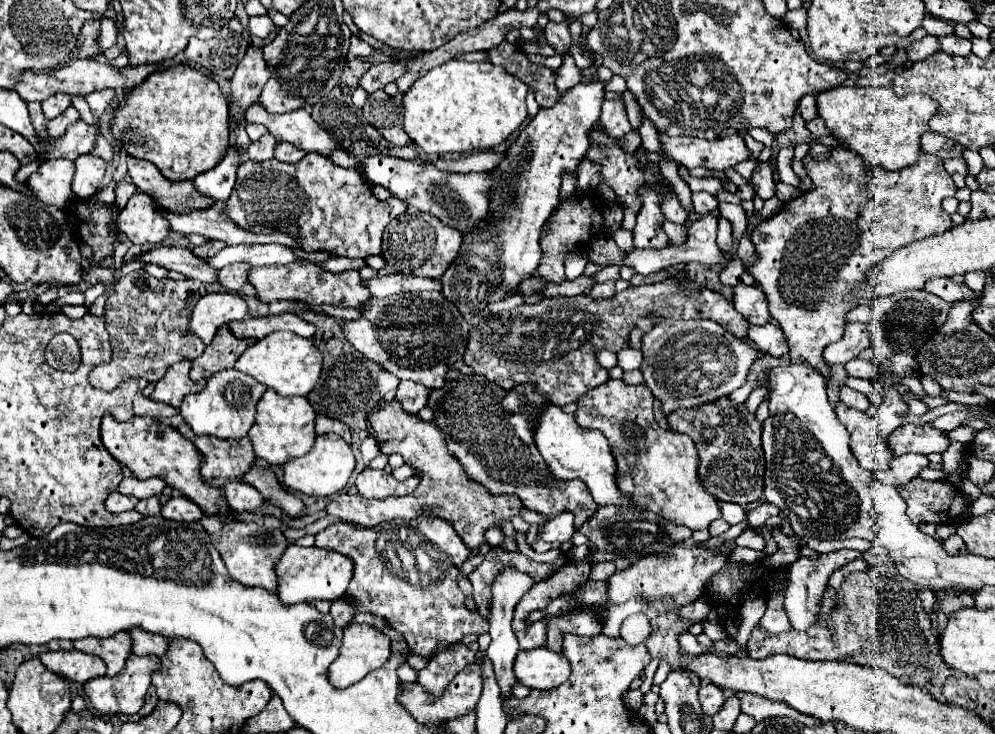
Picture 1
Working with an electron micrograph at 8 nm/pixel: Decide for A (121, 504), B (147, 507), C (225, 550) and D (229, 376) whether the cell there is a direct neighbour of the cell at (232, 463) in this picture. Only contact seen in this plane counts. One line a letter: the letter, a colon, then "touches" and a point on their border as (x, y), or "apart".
A: apart
B: apart
C: apart
D: touches (212, 435)

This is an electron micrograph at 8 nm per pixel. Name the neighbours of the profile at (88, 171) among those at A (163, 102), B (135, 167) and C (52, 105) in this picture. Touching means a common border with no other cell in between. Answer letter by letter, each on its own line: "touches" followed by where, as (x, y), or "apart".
A: apart
B: apart
C: apart

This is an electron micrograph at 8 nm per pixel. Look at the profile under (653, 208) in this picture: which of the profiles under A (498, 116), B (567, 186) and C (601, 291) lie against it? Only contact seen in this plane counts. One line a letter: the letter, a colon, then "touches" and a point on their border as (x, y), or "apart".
A: apart
B: apart
C: apart

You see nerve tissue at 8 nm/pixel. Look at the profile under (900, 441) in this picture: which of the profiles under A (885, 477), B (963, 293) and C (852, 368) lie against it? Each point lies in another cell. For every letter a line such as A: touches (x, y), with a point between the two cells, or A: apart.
A: touches (911, 452)
B: apart
C: apart

